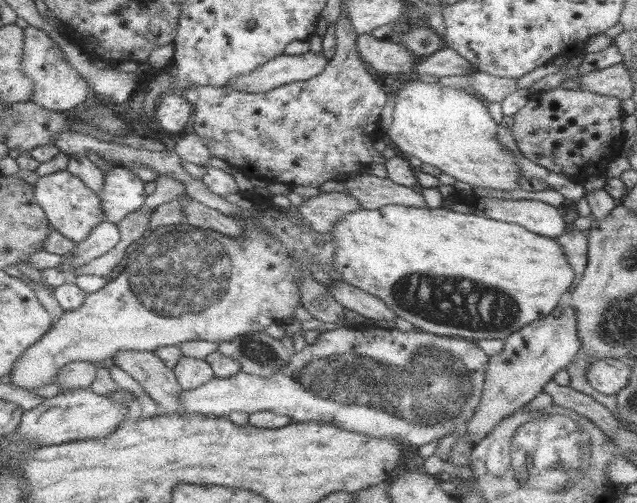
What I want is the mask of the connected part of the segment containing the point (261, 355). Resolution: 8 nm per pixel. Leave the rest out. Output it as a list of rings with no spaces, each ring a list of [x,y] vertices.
[[[264,331],[251,332],[244,334],[230,342],[220,342],[217,351],[226,357],[234,359],[241,364],[241,370],[260,377],[270,377],[274,373],[284,370],[291,356],[296,353],[293,348],[294,339],[286,335],[281,340],[271,338]]]

